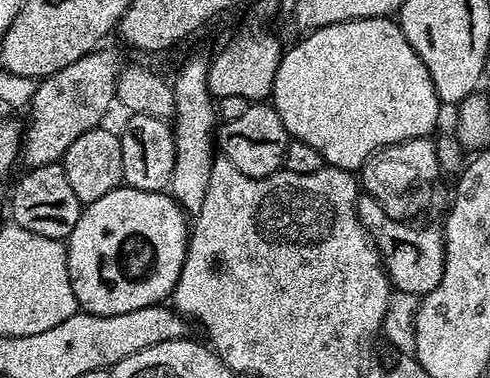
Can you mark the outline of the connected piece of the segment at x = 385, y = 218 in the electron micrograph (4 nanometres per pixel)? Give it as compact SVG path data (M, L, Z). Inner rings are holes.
M360 194L357 201L357 217L379 251L379 258L383 260L383 268L387 271L392 288L416 297L428 295L433 289L437 289L437 281L441 281L445 273L442 230L438 226L410 227L409 224L394 219L391 214L388 208L382 207L371 195Z

